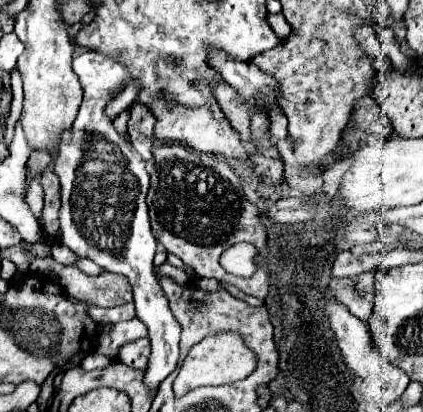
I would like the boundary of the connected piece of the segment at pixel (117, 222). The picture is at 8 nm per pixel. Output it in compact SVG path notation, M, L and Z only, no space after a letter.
M94 50L76 56L74 70L84 88L84 102L80 104L72 128L62 130L58 158L54 160L54 172L62 184L62 244L66 244L80 258L90 258L104 270L124 274L130 280L136 316L148 326L148 338L152 342L146 384L158 388L158 384L176 368L182 328L172 316L168 298L154 274L152 260L156 254L156 238L150 232L146 206L150 178L144 168L144 160L132 150L128 138L114 128L114 120L106 116L106 106L122 94L124 84L130 78L130 70L108 56L96 54Z

